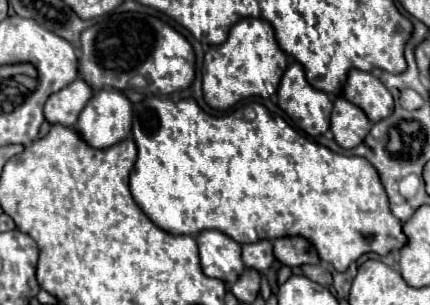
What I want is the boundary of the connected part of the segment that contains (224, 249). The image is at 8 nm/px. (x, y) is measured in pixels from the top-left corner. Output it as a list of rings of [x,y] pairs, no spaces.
[[[205,230],[197,236],[201,268],[209,278],[233,284],[245,272],[241,260],[241,246],[219,230]]]

